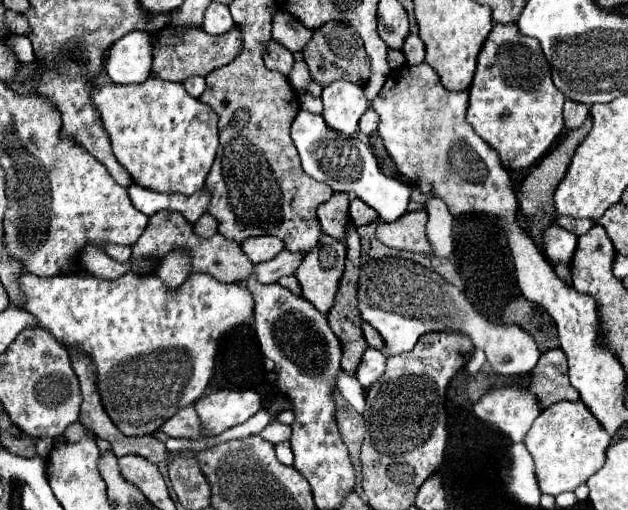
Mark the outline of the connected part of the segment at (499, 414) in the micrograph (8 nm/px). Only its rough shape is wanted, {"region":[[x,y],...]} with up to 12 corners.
{"region":[[515,385],[491,389],[475,415],[515,443],[539,413],[533,393]]}

